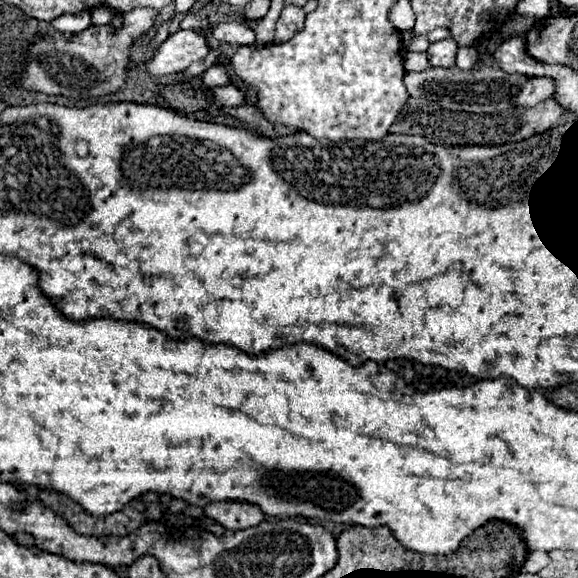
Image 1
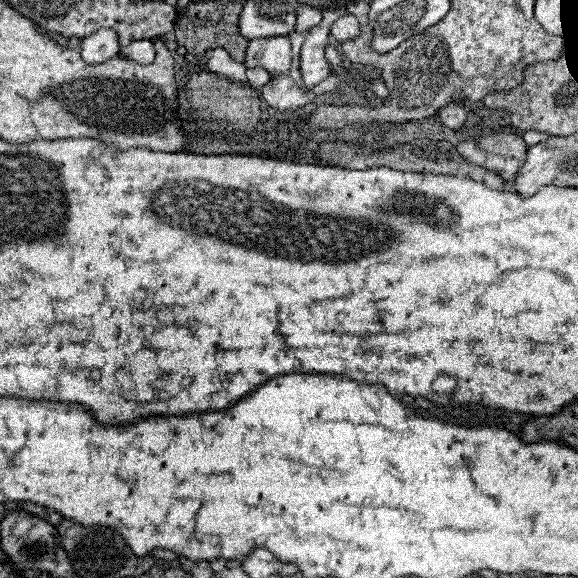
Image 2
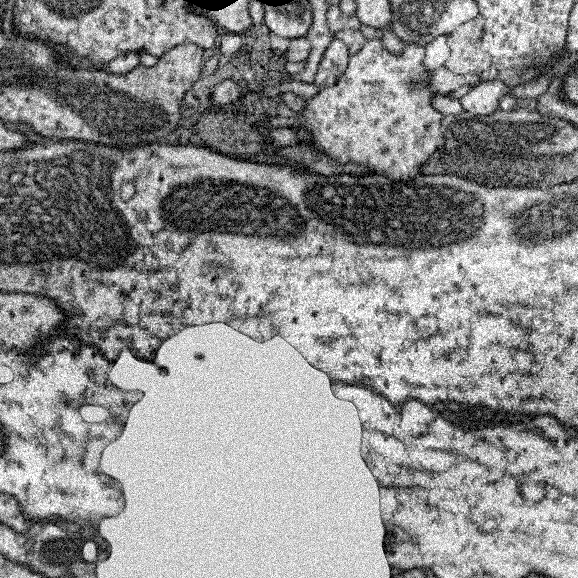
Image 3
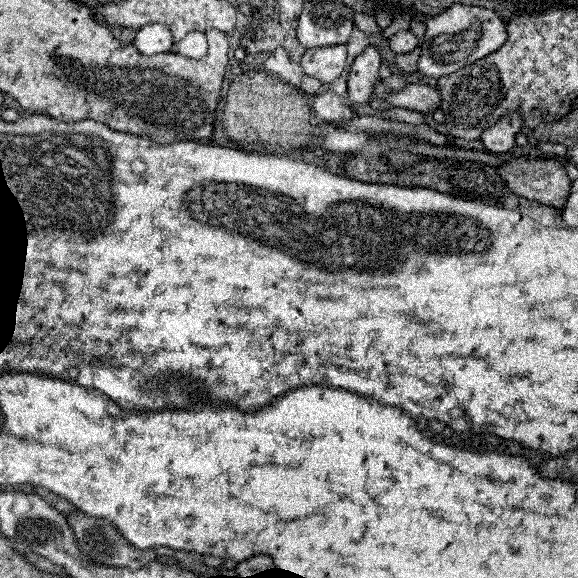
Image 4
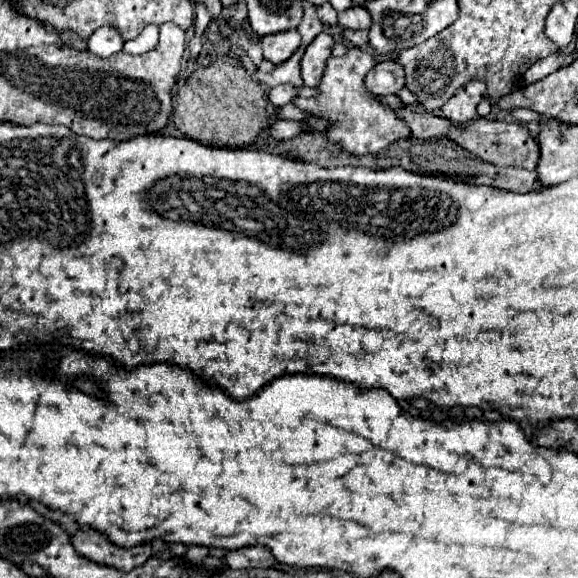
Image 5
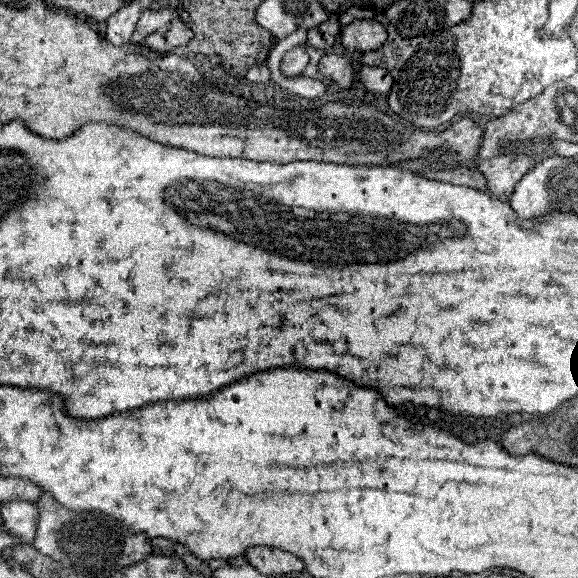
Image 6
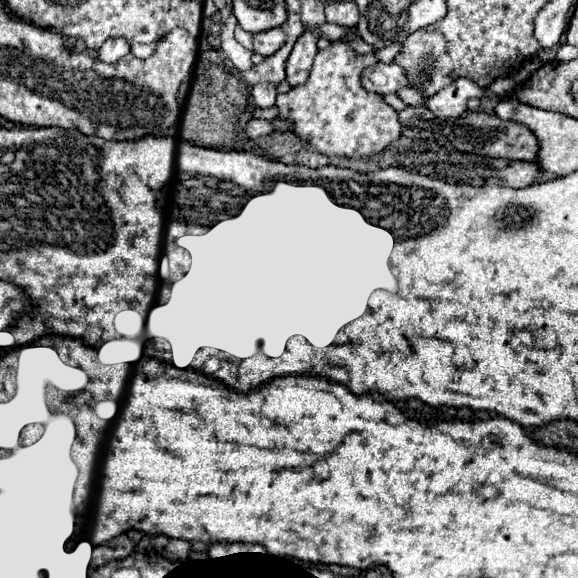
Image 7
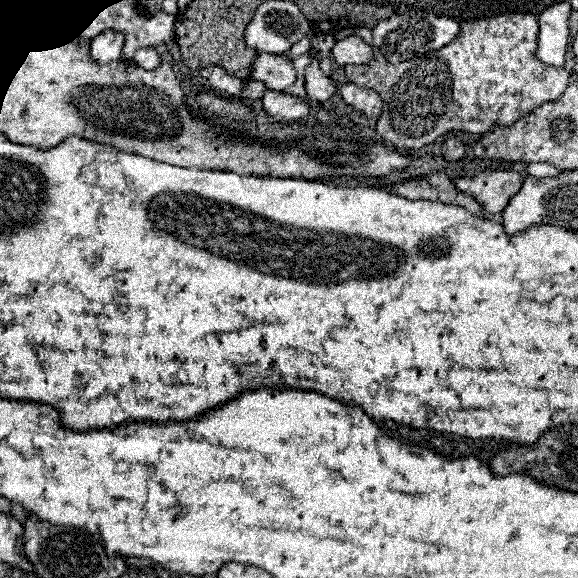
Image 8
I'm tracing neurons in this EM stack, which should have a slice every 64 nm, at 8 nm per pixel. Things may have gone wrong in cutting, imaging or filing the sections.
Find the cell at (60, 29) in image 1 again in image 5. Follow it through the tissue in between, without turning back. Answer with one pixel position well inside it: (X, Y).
(106, 43)

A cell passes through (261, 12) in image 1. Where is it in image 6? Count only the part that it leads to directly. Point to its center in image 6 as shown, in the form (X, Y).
(295, 62)

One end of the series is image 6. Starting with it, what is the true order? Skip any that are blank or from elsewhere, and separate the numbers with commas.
6, 8, 2, 4, 5, 7, 3, 1

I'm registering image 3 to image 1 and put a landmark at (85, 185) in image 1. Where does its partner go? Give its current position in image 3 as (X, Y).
(127, 228)

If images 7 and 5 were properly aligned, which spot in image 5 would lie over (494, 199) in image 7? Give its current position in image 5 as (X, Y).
(503, 200)

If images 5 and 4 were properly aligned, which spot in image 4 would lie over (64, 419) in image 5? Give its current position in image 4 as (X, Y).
(81, 416)

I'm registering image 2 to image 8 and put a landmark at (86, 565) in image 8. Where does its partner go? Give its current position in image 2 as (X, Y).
(115, 561)

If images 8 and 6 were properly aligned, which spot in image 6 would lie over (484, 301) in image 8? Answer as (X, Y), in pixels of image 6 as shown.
(499, 279)

